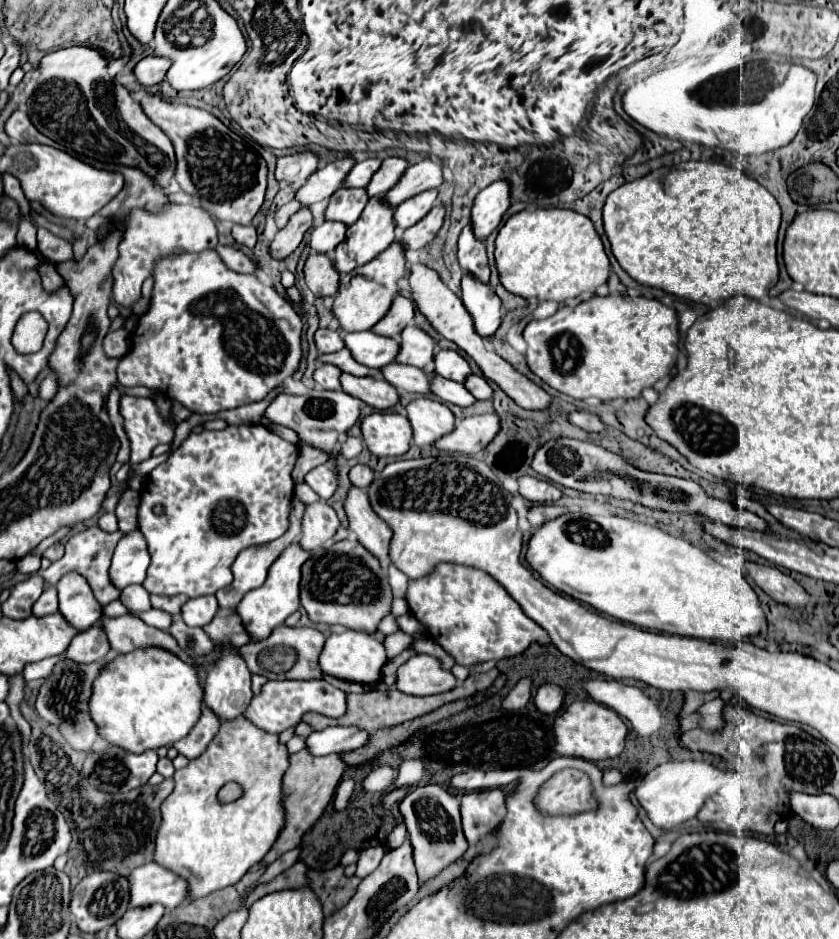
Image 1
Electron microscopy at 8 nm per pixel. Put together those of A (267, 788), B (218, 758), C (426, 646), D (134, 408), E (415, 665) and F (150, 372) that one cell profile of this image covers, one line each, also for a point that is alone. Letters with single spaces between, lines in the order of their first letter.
A B
C
D
E
F

